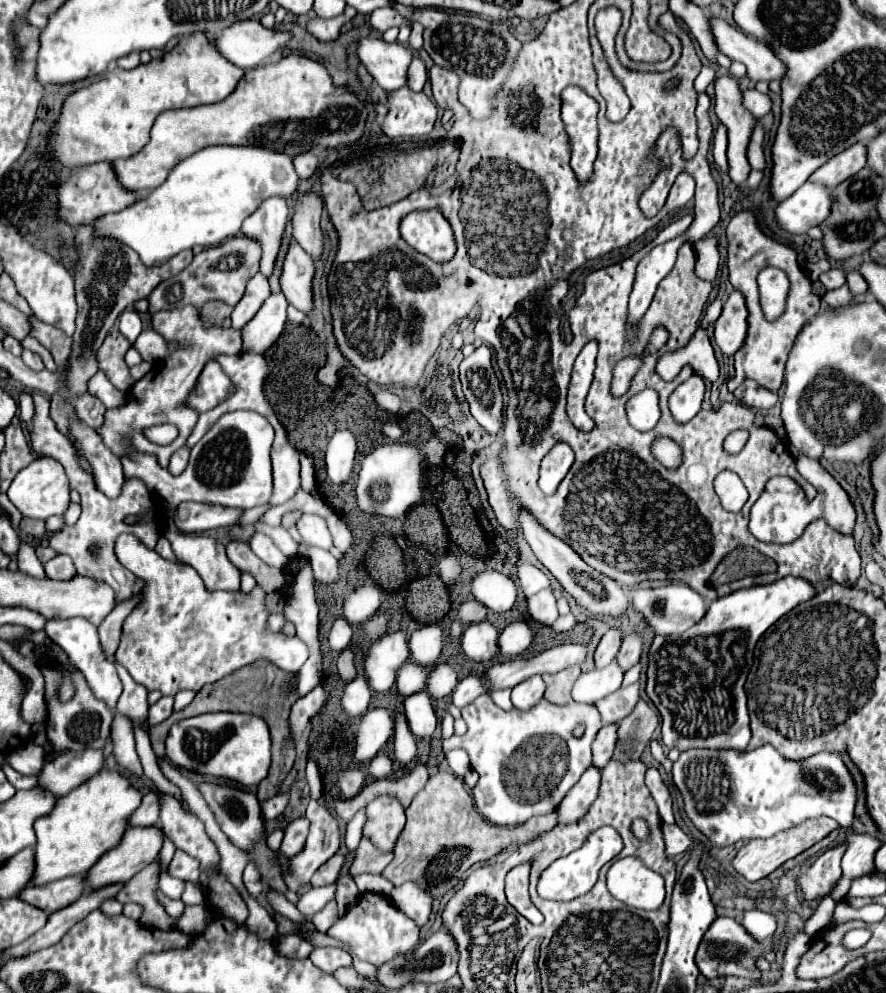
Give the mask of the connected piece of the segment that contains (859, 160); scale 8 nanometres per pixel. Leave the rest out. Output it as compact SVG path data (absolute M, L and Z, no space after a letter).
M856 143L846 151L834 155L834 159L824 163L822 167L818 167L818 171L814 171L814 175L810 175L808 181L834 189L838 183L846 181L862 167L866 167L866 143Z

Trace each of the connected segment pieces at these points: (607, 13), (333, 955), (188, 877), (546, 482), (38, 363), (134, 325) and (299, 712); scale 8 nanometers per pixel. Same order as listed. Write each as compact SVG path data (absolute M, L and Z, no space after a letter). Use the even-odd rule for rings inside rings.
M616 7L602 9L596 15L596 37L598 37L600 45L602 45L604 57L610 63L610 67L614 63L618 63L616 53L614 53L614 37L616 37L616 33L620 29L620 23L622 23L622 13Z
M316 947L308 959L328 973L334 973L338 967L352 965L352 957L338 947Z
M176 849L170 865L168 865L168 873L172 877L178 877L185 882L198 882L200 877L200 862L190 855L186 855L184 851Z
M556 443L552 447L552 451L542 459L538 487L546 495L552 495L558 489L560 481L566 477L566 473L572 467L572 463L574 463L574 451L570 449L570 445Z
M24 349L24 353L22 353L22 361L24 361L30 369L34 369L34 371L42 371L42 369L44 369L42 359L38 359L38 355L32 353L32 351L28 351L28 349Z
M126 311L122 317L120 317L120 331L122 335L126 335L132 343L136 341L136 337L140 335L142 331L142 321L140 321L140 313L138 311Z
M318 685L318 687L312 689L306 697L298 699L298 701L292 705L290 729L294 745L296 745L301 738L304 729L306 729L306 725L310 723L310 717L316 715L316 713L322 709L324 701L326 701L326 691L322 689L322 685Z

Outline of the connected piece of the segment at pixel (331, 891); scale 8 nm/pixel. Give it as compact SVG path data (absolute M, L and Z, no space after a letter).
M335 882L323 887L312 887L312 889L306 889L306 891L300 893L296 907L298 907L298 911L302 915L306 915L308 919L312 919L314 913L318 913L324 905L331 900L335 900L335 894Z

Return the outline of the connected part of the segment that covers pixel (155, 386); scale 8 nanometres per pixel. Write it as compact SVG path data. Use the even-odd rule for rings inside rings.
M182 307L174 311L156 311L152 315L152 325L158 335L162 335L168 343L174 343L176 349L156 367L152 367L142 379L138 379L130 391L128 401L122 407L108 409L104 415L104 425L96 429L96 433L102 437L104 445L118 457L124 457L130 449L154 455L160 467L168 467L168 459L174 451L184 447L188 435L192 433L198 411L186 405L186 399L190 391L194 389L194 383L198 375L202 373L202 367L208 361L214 361L218 355L236 355L242 351L242 339L240 331L232 327L218 327L218 325L204 325L202 311L198 307ZM170 423L178 427L178 437L170 445L156 445L144 437L144 429L152 425Z

